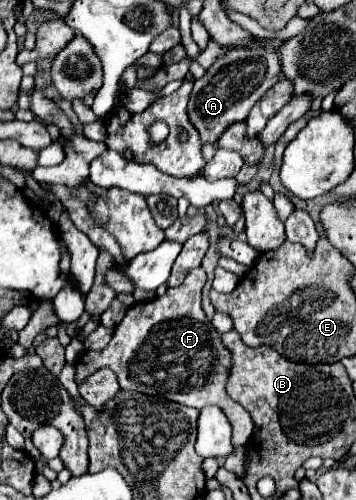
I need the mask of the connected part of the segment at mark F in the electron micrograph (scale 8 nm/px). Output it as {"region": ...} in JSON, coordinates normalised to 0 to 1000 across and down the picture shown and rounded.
{"region":[[[545,536],[506,572],[472,576],[461,592],[365,612],[348,640],[320,656],[315,680],[298,696],[236,700],[225,708],[208,760],[213,768],[230,768],[270,740],[309,736],[331,752],[343,780],[455,792],[556,820],[573,812],[612,812],[652,848],[657,892],[691,888],[708,872],[713,844],[702,824],[635,788],[629,764],[646,736],[646,704],[624,692],[607,656],[573,632],[562,612],[573,564],[573,540]]]}

